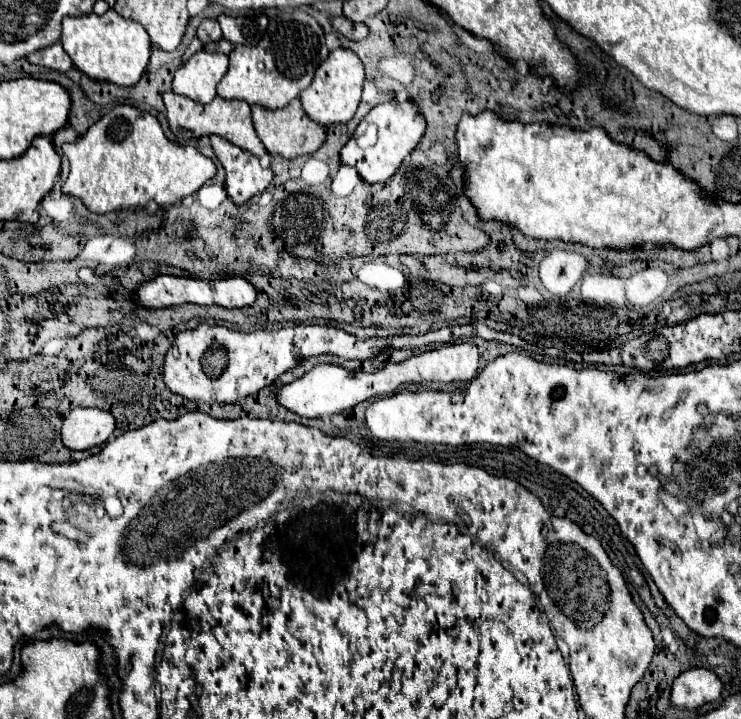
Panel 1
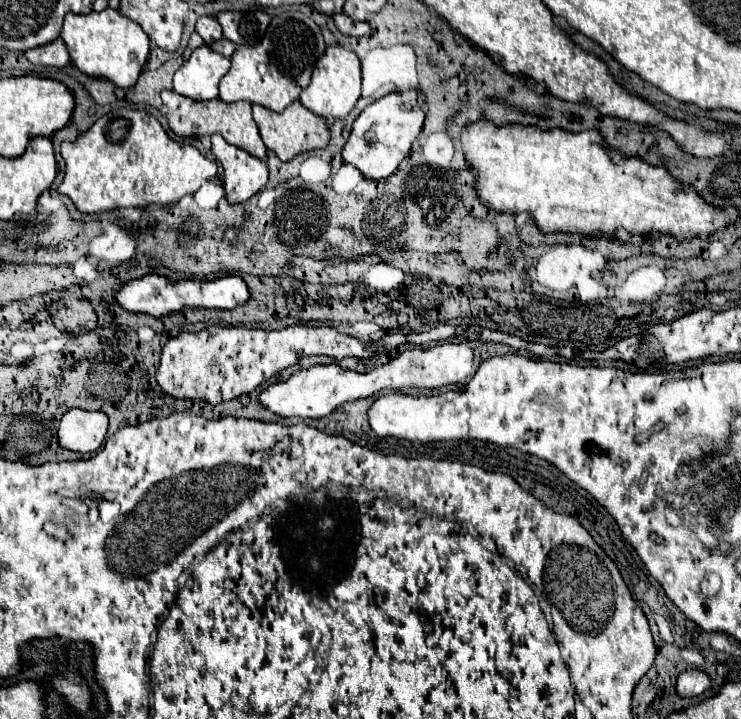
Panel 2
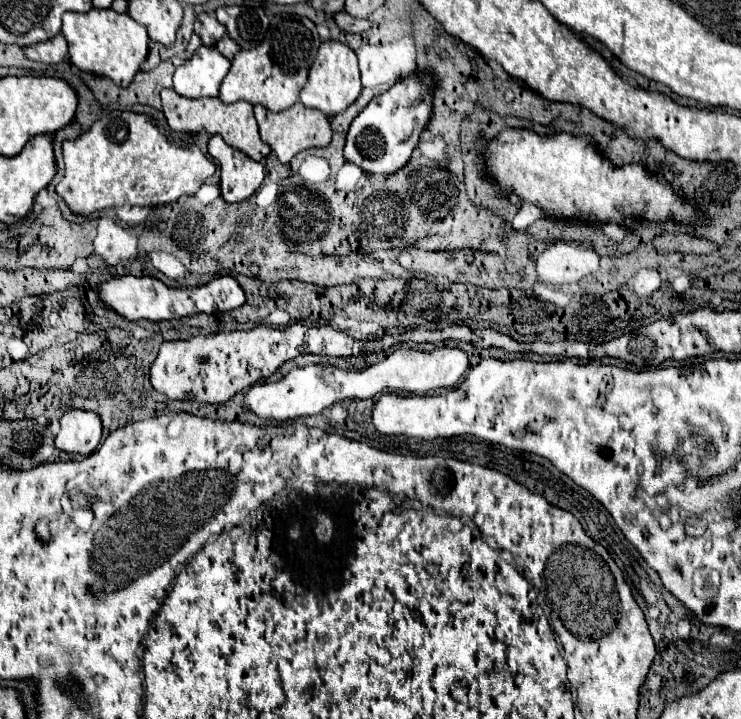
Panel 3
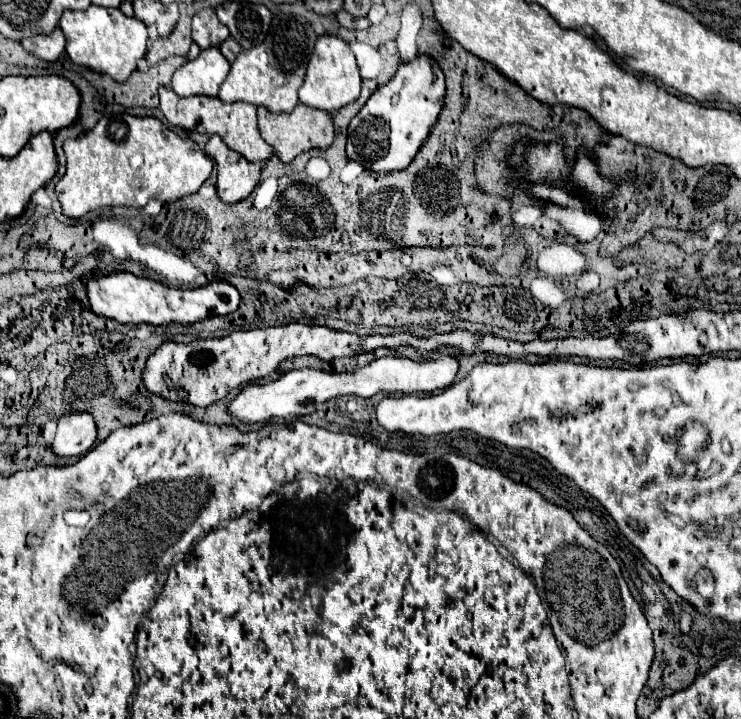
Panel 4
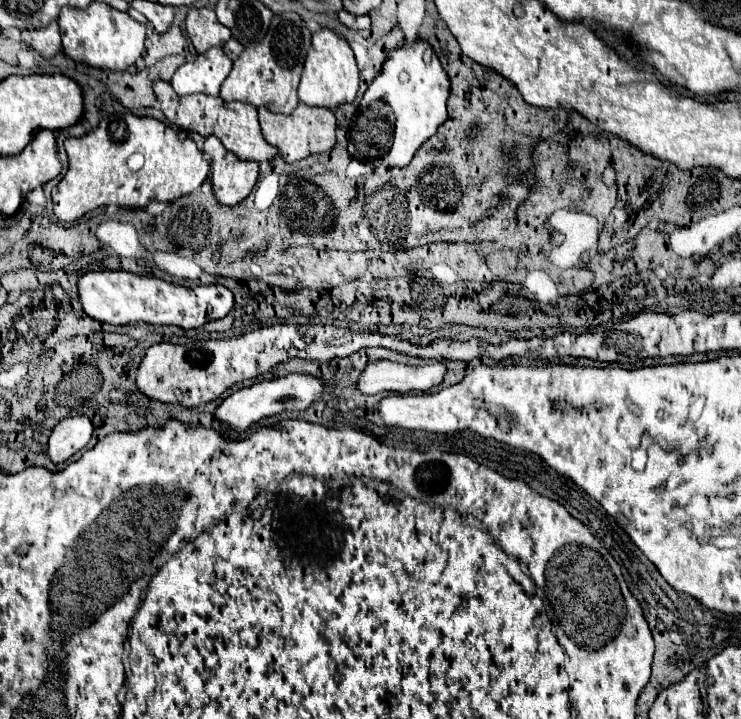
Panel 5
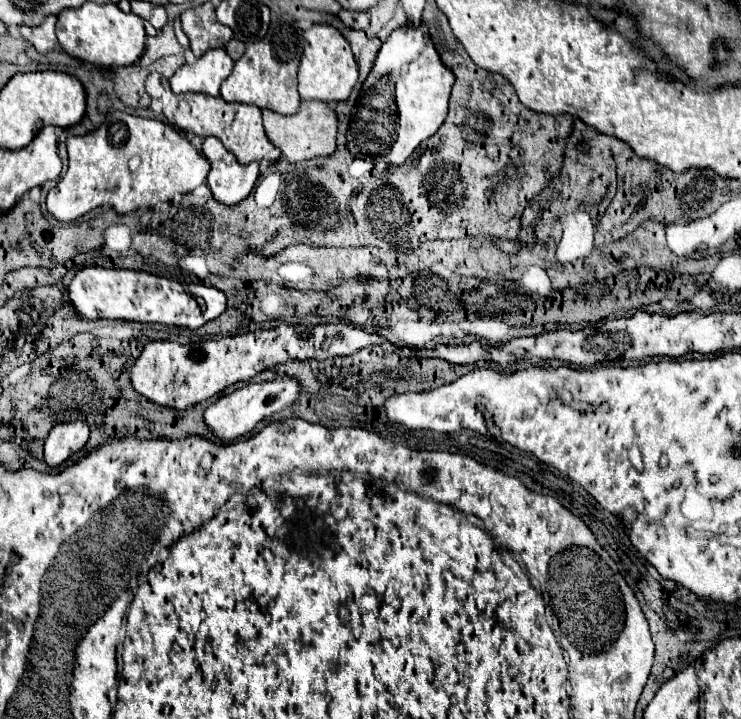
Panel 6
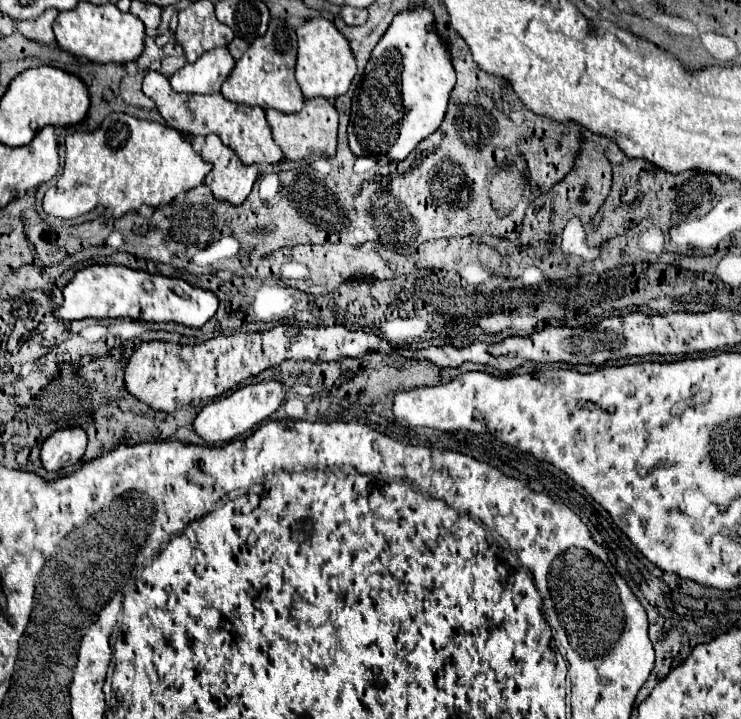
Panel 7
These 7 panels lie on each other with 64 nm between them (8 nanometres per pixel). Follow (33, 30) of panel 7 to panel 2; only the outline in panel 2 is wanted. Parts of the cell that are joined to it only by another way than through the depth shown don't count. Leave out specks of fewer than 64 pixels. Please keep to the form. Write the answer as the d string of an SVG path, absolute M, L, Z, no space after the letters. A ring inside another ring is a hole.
M62 38L46 44L46 46L40 46L40 48L34 48L30 52L24 54L32 64L42 64L42 66L54 66L54 68L64 68L70 64L70 56L68 56L68 50L62 42Z

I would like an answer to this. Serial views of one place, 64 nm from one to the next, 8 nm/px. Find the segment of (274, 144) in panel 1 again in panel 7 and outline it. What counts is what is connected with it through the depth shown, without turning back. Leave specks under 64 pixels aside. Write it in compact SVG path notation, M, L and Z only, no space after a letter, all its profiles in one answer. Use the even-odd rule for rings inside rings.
M310 98L296 114L282 114L278 110L266 110L266 120L272 130L274 142L284 152L286 160L302 160L310 156L332 156L336 152L338 112L326 98Z

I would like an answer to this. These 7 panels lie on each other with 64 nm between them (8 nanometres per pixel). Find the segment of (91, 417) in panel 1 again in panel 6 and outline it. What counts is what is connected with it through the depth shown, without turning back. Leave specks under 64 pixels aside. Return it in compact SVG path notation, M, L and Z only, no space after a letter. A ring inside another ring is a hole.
M84 420L76 422L58 422L46 438L44 460L50 466L60 466L74 452L80 452L90 436L90 428Z

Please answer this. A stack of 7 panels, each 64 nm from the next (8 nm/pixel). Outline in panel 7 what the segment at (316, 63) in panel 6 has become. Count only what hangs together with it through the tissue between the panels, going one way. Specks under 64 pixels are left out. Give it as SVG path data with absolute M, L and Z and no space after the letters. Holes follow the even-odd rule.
M310 18L296 30L298 36L298 60L296 60L296 80L306 98L322 96L326 100L336 100L344 96L356 76L356 60L350 50L348 40L336 30L336 26L326 18Z

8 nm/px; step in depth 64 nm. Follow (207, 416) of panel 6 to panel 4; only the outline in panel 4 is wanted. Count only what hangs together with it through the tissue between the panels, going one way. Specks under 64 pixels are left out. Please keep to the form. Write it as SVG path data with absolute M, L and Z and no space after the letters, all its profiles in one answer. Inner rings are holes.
M442 354L436 360L412 360L406 356L384 356L356 372L328 372L316 368L290 370L278 380L246 386L230 404L230 412L244 422L266 422L270 418L294 418L316 412L316 408L338 396L370 398L378 392L386 394L420 394L436 392L454 384L460 370L456 354Z

